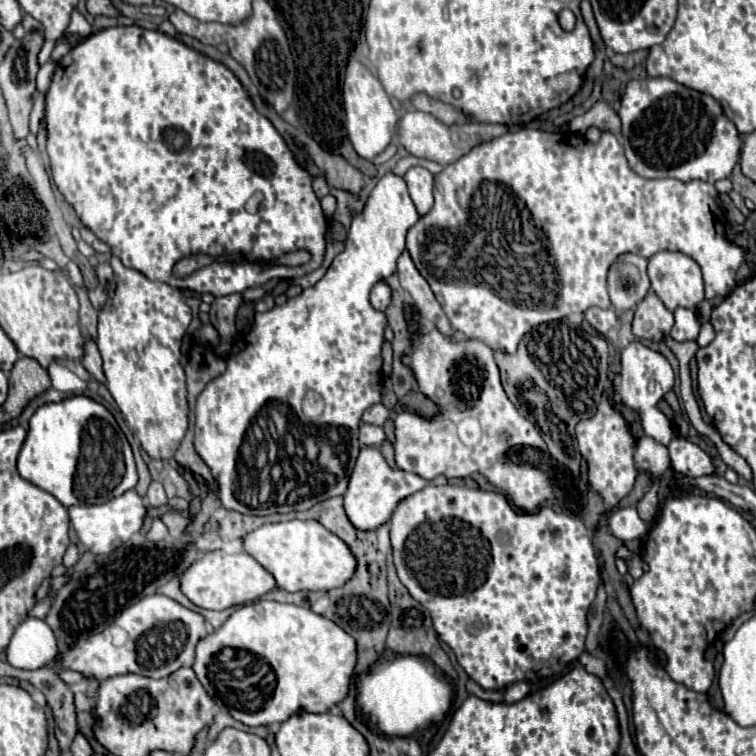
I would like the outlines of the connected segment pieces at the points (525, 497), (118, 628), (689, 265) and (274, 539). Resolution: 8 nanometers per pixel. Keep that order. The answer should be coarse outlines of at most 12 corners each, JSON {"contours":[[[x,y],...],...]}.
{"contours":[[[435,326],[401,356],[433,418],[395,414],[397,468],[481,474],[523,512],[547,454],[499,380],[493,350]],[[161,594],[77,640],[57,666],[89,680],[167,678],[203,638],[201,614]],[[681,252],[649,258],[651,288],[669,308],[703,300],[697,262]],[[315,520],[263,524],[243,548],[285,592],[339,588],[347,544]]]}

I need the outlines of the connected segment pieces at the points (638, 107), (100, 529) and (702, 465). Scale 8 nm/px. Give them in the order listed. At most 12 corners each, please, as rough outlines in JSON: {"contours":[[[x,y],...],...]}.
{"contours":[[[671,78],[631,80],[623,148],[643,178],[727,178],[741,134]],[[135,490],[99,506],[67,508],[93,554],[121,548],[145,518]],[[687,438],[669,444],[671,466],[689,478],[713,474],[707,452]]]}

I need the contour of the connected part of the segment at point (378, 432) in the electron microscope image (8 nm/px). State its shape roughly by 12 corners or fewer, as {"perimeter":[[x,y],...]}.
{"perimeter":[[361,424],[359,442],[379,446],[385,440],[383,428]]}

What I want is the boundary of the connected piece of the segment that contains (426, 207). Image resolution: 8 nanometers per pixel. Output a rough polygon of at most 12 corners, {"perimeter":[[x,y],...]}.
{"perimeter":[[427,168],[405,174],[409,194],[421,216],[433,206],[433,174]]}

